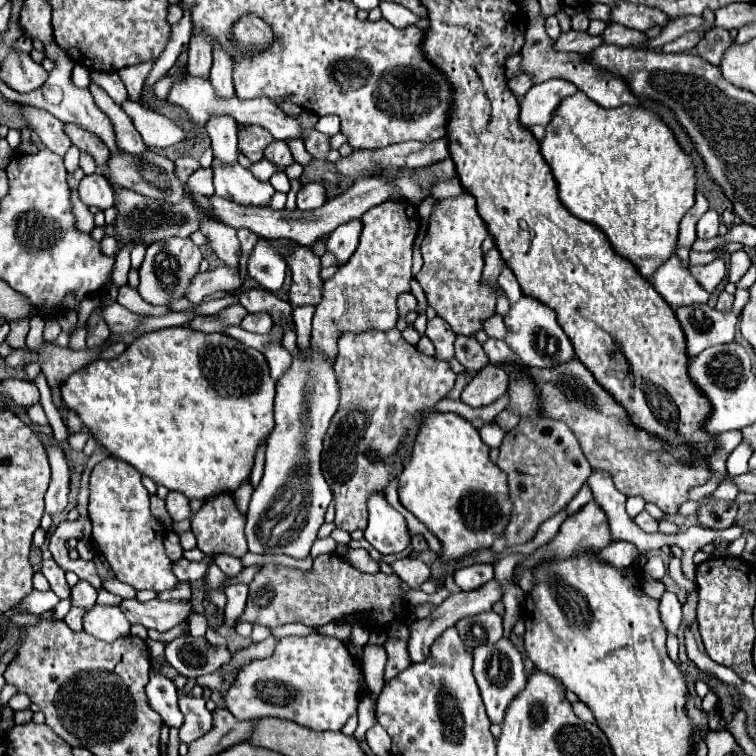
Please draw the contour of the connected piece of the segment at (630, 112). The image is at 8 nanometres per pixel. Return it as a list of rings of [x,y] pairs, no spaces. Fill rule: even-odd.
[[[576,92],[558,106],[546,136],[540,142],[540,152],[550,164],[558,182],[562,204],[580,220],[596,224],[610,240],[612,248],[630,260],[644,278],[650,278],[676,248],[676,230],[682,216],[694,206],[696,166],[686,154],[672,130],[660,116],[644,106],[618,106],[604,110],[596,106],[584,92]]]

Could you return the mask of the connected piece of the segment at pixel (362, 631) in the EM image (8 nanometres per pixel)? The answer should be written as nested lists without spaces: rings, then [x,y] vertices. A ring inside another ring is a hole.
[[[354,626],[352,634],[350,634],[350,642],[354,642],[356,646],[364,646],[368,642],[368,636],[370,636],[370,630],[366,626]]]

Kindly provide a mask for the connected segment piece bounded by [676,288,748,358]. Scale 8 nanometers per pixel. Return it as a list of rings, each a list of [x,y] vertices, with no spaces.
[[[738,288],[736,300],[730,310],[716,310],[710,308],[708,304],[682,306],[680,310],[676,310],[676,318],[680,320],[688,340],[688,356],[694,358],[710,346],[732,342],[738,316],[746,306],[746,302],[748,302],[748,290]]]

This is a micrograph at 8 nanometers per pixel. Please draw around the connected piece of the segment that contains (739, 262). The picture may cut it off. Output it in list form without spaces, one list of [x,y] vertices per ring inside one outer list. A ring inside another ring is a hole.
[[[738,250],[738,252],[732,252],[730,254],[730,264],[728,264],[728,282],[736,284],[750,268],[750,258],[744,250]]]

